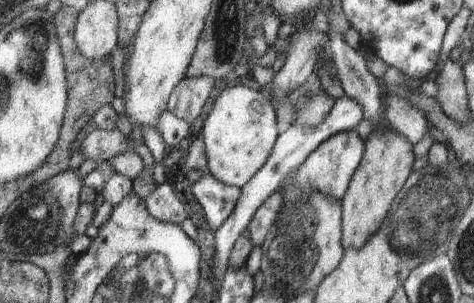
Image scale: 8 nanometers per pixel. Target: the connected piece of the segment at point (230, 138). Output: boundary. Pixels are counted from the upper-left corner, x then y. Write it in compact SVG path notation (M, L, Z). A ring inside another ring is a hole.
M232 86L214 100L199 138L206 152L209 172L219 182L242 189L266 163L278 139L277 115L262 91Z

